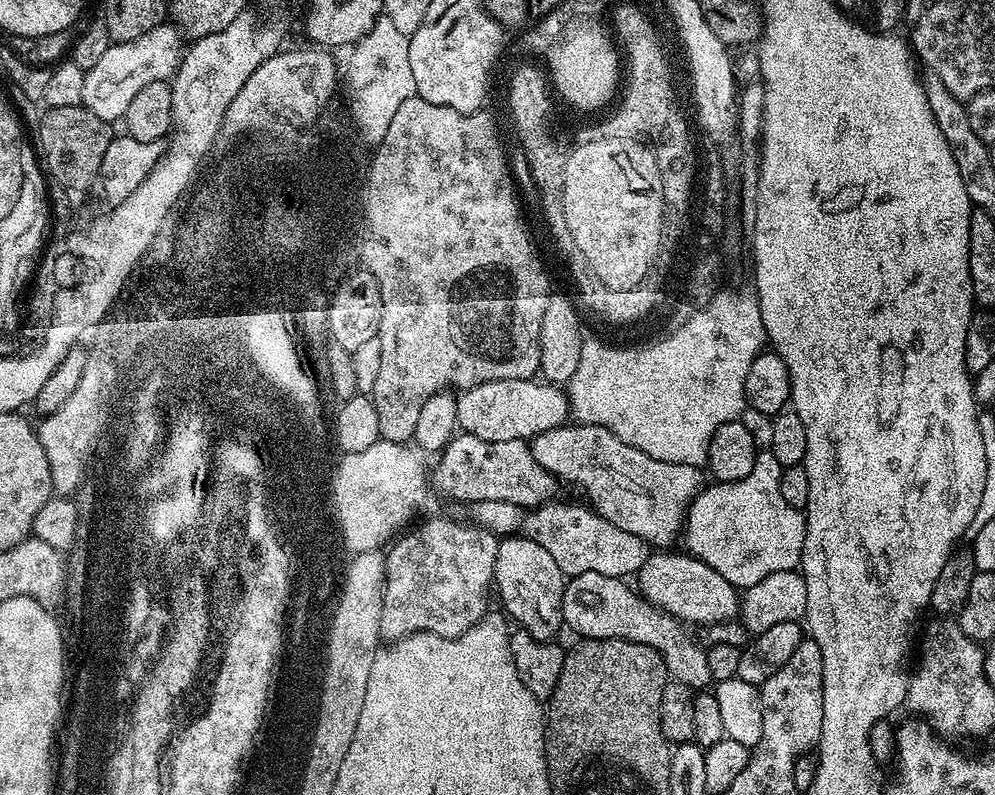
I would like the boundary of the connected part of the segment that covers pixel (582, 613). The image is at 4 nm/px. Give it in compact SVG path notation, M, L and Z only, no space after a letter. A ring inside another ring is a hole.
M578 574L564 585L562 598L563 623L577 632L577 637L589 640L629 640L645 644L660 652L669 677L693 690L705 687L712 680L708 653L692 641L687 627L676 616L664 612L640 595L631 583L619 576ZM688 631L688 632L687 632Z

